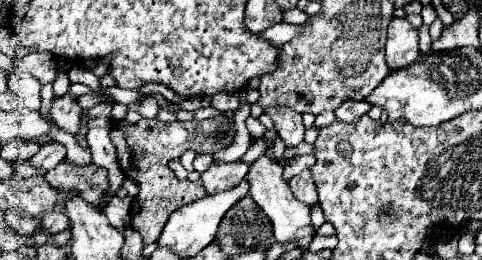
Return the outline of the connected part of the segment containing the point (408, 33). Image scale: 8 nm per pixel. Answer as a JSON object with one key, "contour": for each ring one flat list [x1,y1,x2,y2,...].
{"contour":[[393,19,389,23,387,37,387,65,391,69,403,69,415,63,421,55,417,45,417,29,407,19]]}

